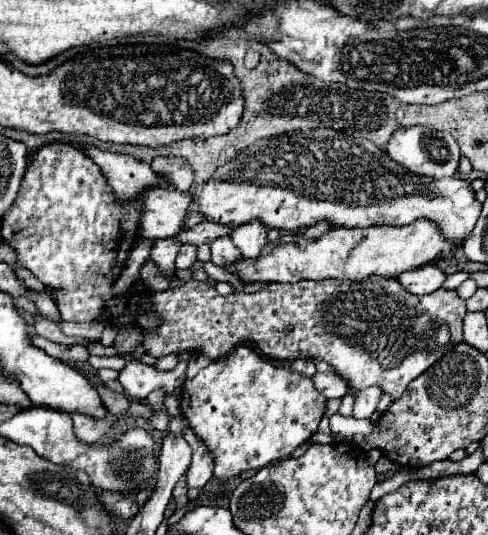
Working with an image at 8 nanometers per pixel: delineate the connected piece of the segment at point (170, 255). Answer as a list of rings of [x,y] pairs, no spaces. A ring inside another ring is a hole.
[[[174,238],[157,239],[151,249],[150,258],[155,262],[159,270],[165,276],[169,277],[170,288],[184,284],[184,282],[174,275],[174,271],[172,270],[181,245]],[[166,266],[168,267],[166,268]]]

